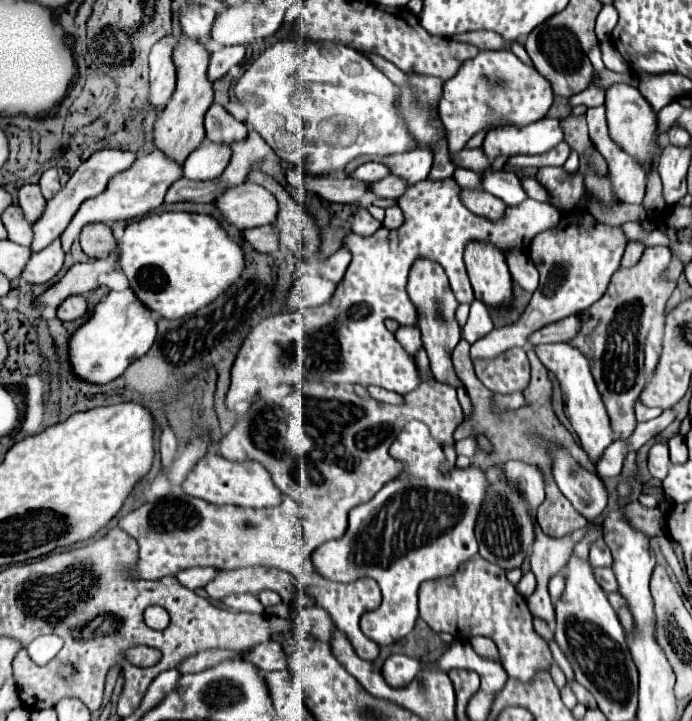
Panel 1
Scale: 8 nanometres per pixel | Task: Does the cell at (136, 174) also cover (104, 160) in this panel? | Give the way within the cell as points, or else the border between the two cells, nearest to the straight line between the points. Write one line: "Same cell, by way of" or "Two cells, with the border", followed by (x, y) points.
Two cells, with the border (79, 209), (87, 199), (102, 193), (106, 189), (111, 177), (114, 177), (117, 173), (122, 173), (125, 169), (129, 169), (135, 162), (137, 153)

